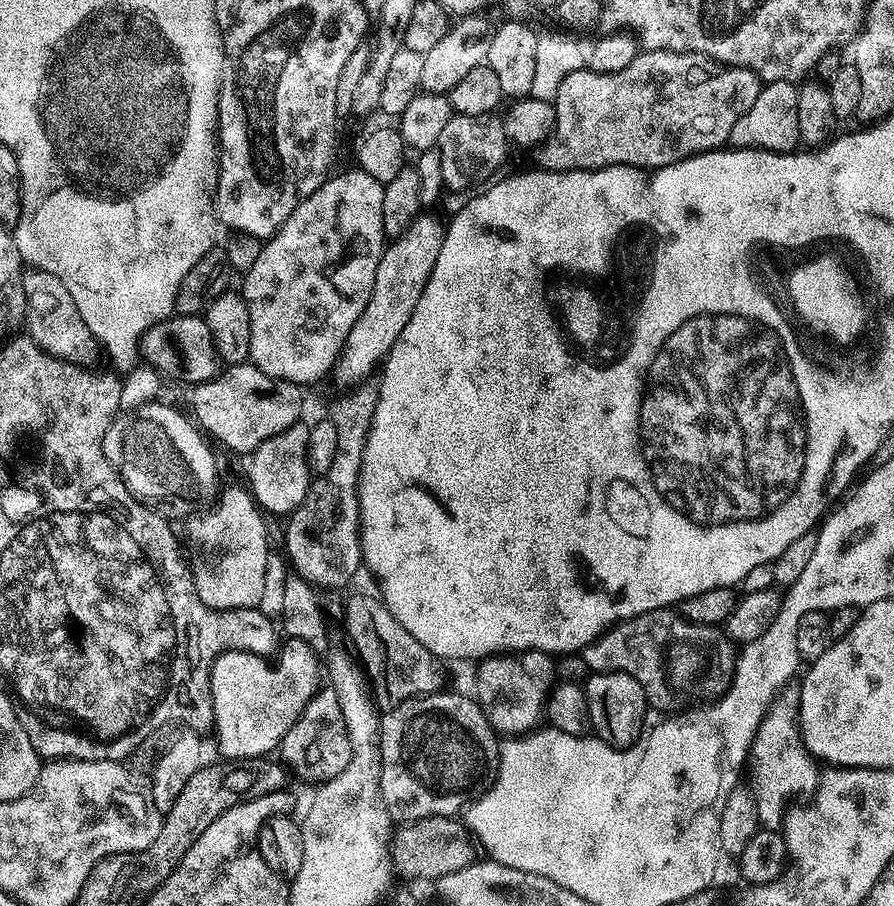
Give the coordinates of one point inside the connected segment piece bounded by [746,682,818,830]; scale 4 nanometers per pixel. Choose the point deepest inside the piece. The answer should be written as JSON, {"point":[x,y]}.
{"point":[779,766]}

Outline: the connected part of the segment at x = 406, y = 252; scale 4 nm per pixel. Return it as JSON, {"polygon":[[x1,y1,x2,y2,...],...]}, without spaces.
{"polygon":[[421,214,401,236,395,237,385,247,378,262,378,274,374,274,370,302,366,302,366,310,358,314,358,322,354,322,350,329,336,362,334,377,338,383,355,386,369,379,381,367,394,342,398,342,398,334,402,334,406,322,410,322,410,314,414,314,418,298,422,298,422,290,434,270,434,262,438,262,438,250,442,250,445,235,445,221,443,224,436,216]]}

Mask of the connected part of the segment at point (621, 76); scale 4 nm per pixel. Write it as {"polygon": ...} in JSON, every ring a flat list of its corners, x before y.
{"polygon":[[666,50,641,51,624,70,618,73,592,73,588,68,574,70,562,79,554,101,554,127,551,136,544,141,539,149,541,169,549,172,579,172,581,170,595,170,597,168,609,168,615,164,625,164,631,168,643,168,655,170,665,168,671,164,682,162,691,156,700,156,704,152,714,152,723,149,728,144,730,130,734,130,734,122,754,106,754,98,758,98,762,81,760,77,745,68,730,68,727,64,720,64,711,60,709,56,703,56,697,52,667,52]]}

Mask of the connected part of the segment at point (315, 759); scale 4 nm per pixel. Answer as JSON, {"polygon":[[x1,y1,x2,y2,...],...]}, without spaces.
{"polygon":[[330,686,321,687,310,698,306,710,302,710,298,722,294,722,294,726,290,726,286,738,280,743,278,756,293,777,301,776,304,780,323,782,342,774,342,770,346,770,346,766,350,762,350,738,346,730,346,718,342,718,342,706,338,706,338,694,334,694,334,690]]}

